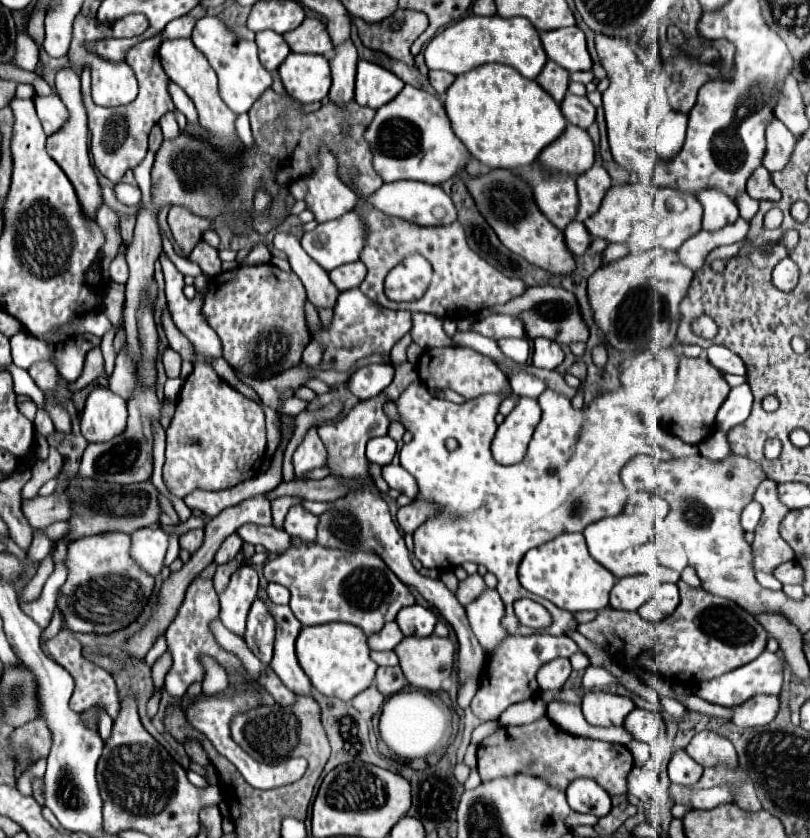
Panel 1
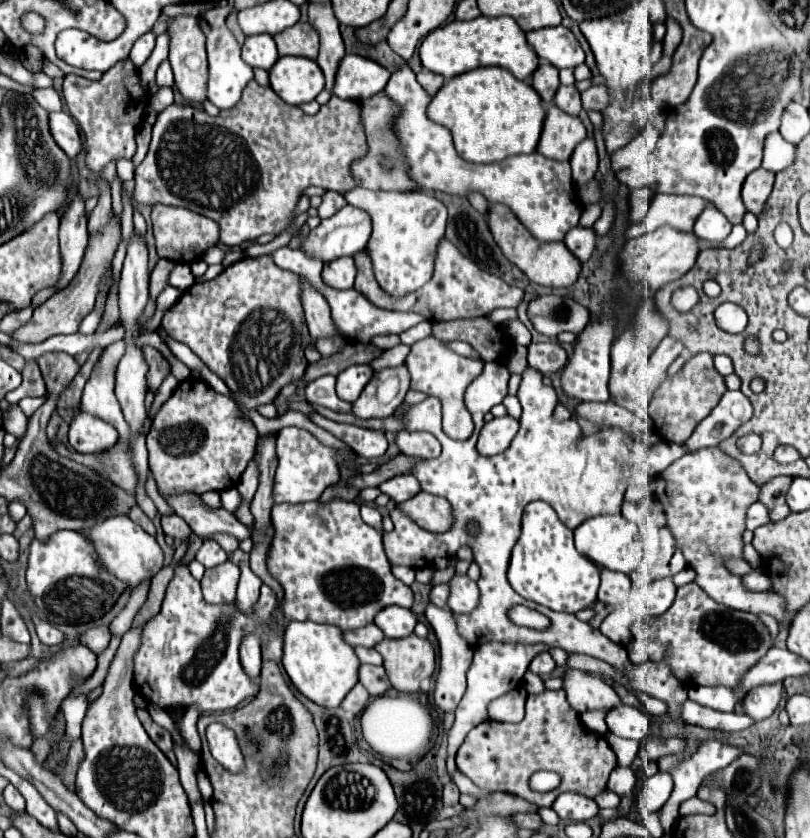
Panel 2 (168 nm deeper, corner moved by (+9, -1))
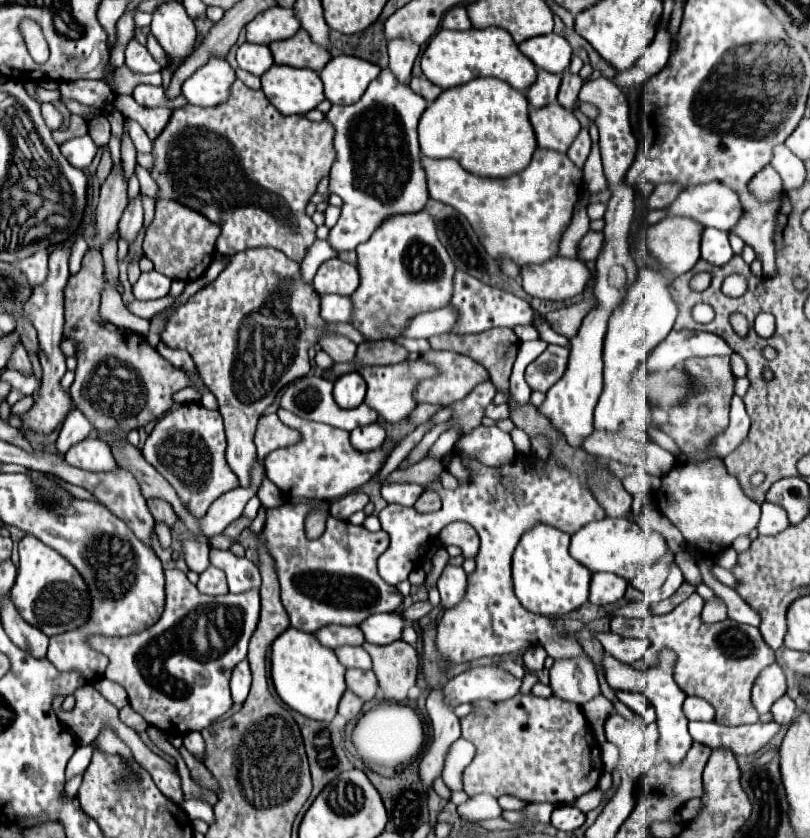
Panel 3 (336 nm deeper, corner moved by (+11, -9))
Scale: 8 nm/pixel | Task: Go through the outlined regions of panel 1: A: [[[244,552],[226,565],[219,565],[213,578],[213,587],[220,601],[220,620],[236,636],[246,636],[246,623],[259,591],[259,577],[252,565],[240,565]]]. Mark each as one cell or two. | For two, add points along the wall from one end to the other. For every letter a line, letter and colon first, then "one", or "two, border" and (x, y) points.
A: two, border (238, 566), (229, 576), (228, 584), (217, 595)

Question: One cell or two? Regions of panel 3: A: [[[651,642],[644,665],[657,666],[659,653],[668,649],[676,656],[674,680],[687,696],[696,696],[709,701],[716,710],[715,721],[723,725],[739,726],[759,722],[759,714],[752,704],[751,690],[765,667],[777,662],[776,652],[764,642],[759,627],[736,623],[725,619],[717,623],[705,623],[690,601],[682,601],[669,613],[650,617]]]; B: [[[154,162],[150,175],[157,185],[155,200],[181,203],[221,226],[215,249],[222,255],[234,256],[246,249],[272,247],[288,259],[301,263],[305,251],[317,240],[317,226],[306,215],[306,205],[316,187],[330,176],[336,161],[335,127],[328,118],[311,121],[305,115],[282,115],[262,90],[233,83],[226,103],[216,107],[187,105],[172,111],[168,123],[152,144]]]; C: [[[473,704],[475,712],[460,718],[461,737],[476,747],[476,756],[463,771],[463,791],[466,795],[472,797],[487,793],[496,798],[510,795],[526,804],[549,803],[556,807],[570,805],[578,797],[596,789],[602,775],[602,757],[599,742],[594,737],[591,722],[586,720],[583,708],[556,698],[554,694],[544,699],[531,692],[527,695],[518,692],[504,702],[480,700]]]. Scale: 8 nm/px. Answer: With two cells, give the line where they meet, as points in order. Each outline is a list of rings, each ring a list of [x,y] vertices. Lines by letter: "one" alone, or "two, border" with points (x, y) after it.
A: one
B: one
C: one

